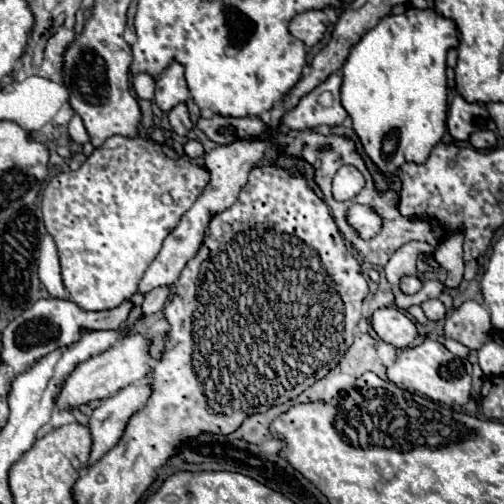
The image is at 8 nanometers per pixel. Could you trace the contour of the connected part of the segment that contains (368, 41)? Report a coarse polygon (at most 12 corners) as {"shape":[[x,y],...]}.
{"shape":[[408,8],[350,50],[342,106],[390,184],[446,132],[454,22]]}

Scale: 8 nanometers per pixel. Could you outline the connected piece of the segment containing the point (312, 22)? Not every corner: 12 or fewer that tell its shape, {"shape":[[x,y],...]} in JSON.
{"shape":[[306,10],[290,20],[290,34],[308,48],[326,32],[322,10]]}

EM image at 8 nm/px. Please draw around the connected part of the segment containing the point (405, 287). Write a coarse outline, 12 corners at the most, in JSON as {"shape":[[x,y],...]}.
{"shape":[[404,276],[400,290],[416,294],[422,288],[418,278]]}

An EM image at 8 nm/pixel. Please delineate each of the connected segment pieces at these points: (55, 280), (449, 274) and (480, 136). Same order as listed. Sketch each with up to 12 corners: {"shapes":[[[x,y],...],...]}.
{"shapes":[[[52,236],[38,246],[38,277],[52,296],[68,298]],[[450,236],[434,258],[446,266],[444,286],[454,290],[464,276],[462,236]],[[492,130],[474,132],[470,144],[478,150],[492,150],[496,134]]]}

